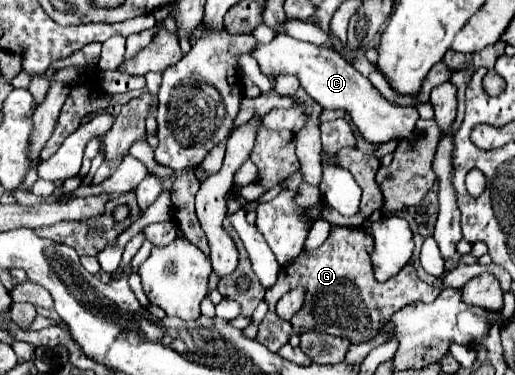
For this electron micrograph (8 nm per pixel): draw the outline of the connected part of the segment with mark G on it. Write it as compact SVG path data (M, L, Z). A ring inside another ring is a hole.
M334 226L330 230L328 240L320 248L304 250L298 260L292 260L290 264L282 266L276 284L266 292L268 314L260 322L256 338L270 352L278 352L292 334L302 334L306 330L334 334L350 340L350 344L370 342L384 328L386 320L390 320L392 314L404 308L406 304L414 300L434 302L438 298L440 290L432 290L430 284L422 282L412 264L406 264L404 270L400 270L388 282L378 282L370 264L372 246L372 238L362 228ZM298 284L306 286L308 290L306 302L290 322L284 322L276 316L276 302Z

